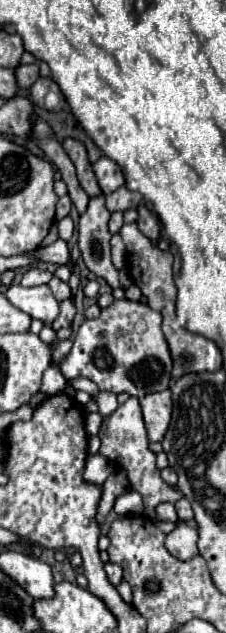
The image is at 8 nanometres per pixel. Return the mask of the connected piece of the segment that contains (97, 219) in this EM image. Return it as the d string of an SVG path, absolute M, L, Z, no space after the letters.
M105 194L89 198L87 210L79 220L79 248L85 266L107 280L111 288L119 286L117 270L111 264L111 234L107 230L111 212L105 208Z

